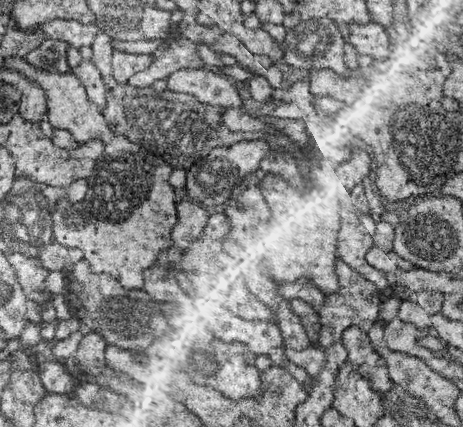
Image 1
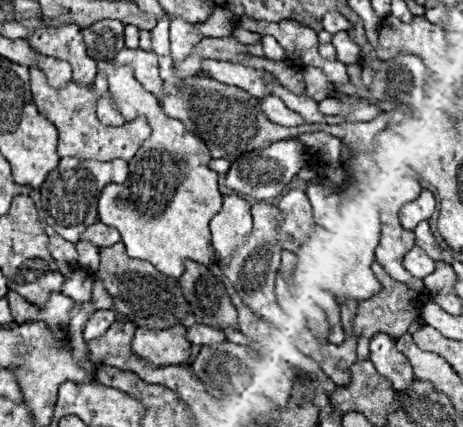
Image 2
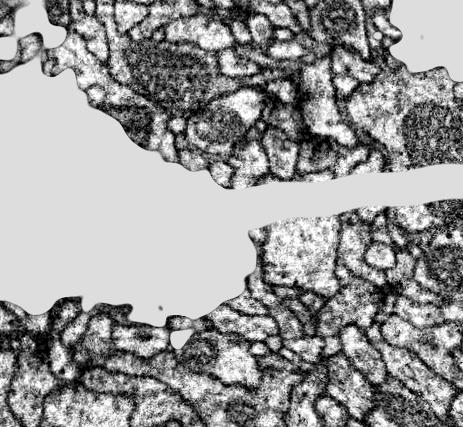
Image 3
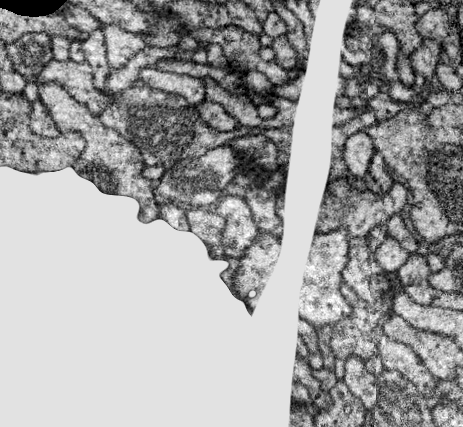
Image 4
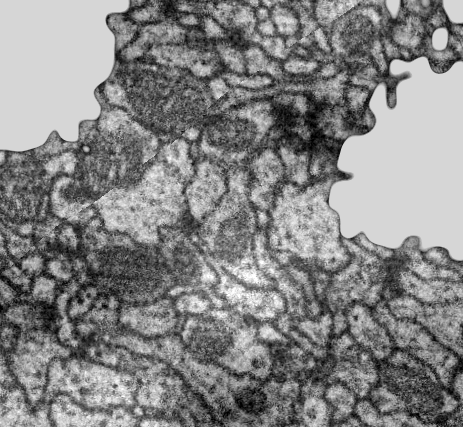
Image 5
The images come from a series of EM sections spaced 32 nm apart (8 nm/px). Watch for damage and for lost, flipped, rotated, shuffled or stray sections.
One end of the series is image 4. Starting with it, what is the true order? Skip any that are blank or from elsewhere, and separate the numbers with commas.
4, 2, 5, 3, 1

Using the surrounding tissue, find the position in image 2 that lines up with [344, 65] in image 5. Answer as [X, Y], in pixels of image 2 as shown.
[380, 111]

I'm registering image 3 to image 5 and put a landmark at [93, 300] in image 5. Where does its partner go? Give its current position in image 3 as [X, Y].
[86, 325]

